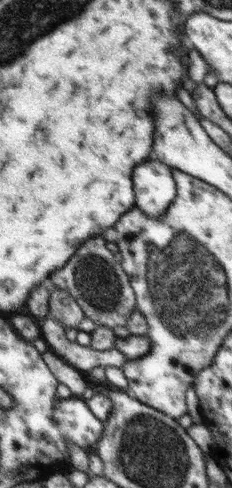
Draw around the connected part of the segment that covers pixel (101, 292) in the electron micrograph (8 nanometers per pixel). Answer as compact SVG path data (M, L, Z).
M101 236L91 238L75 252L67 265L50 274L48 284L69 292L86 319L90 319L96 327L125 327L131 314L136 311L136 296L129 284L129 276L114 255Z

